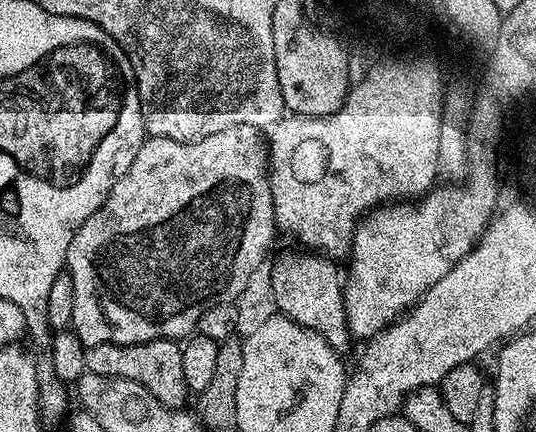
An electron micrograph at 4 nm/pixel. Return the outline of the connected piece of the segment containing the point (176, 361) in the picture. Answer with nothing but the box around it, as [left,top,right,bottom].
[86,341,189,409]

